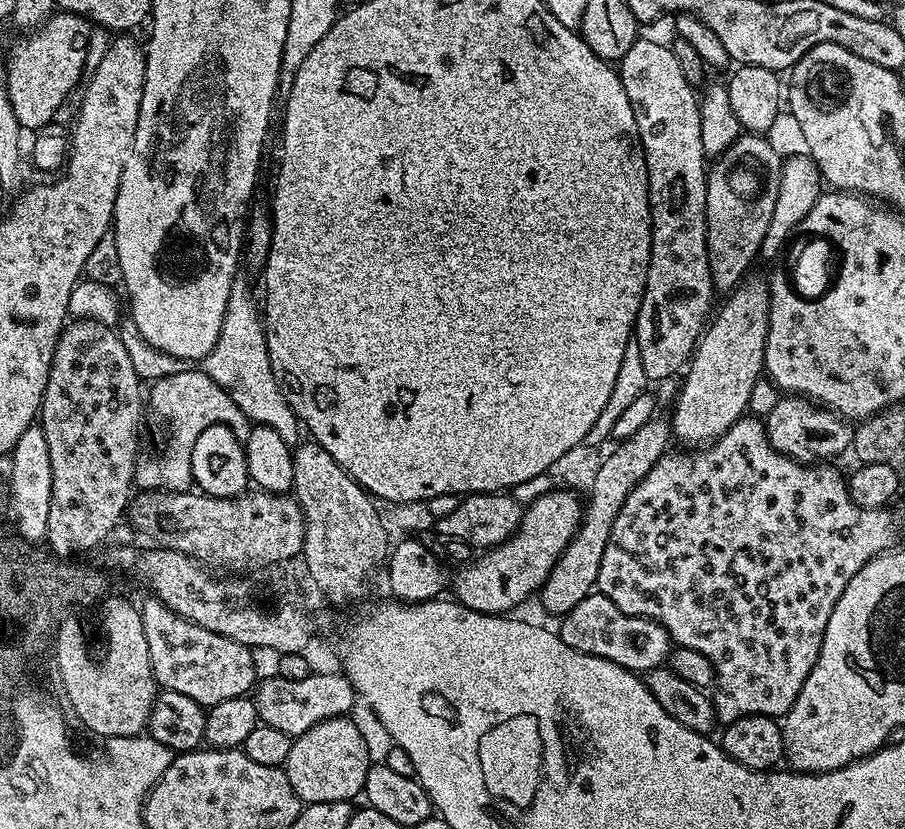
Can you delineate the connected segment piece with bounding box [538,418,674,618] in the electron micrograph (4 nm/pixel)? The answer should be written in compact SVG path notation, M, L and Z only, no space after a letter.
M654 418L638 430L638 434L632 434L630 438L621 440L615 445L610 454L610 458L604 463L602 470L598 473L598 478L591 484L590 491L586 496L586 507L582 512L582 521L579 531L568 543L566 550L558 558L558 562L552 567L549 574L538 593L538 601L555 618L562 618L582 598L593 595L596 583L598 582L598 572L602 570L602 556L606 554L606 548L610 542L612 527L622 510L626 506L626 498L650 474L650 470L664 457L664 453L669 451L673 443L674 433L672 425L667 419Z

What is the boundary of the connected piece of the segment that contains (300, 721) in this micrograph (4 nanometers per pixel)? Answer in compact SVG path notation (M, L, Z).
M324 672L321 676L313 674L297 680L271 679L261 679L255 689L256 715L259 723L274 726L274 730L282 730L282 734L293 738L326 719L347 717L351 708L358 704L357 694L343 674L335 676L332 672Z

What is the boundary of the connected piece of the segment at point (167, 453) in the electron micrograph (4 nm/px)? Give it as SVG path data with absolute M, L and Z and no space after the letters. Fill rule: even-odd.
M202 368L186 370L153 381L148 392L148 404L166 422L168 436L160 456L150 468L138 466L133 476L133 485L139 491L164 491L186 493L193 489L193 450L195 439L212 425L226 425L241 442L248 440L253 430L251 420L235 405L230 394L210 378Z

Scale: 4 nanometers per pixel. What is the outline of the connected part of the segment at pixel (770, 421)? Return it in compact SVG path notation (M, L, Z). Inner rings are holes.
M795 394L781 395L778 406L774 406L766 418L766 431L768 441L776 450L791 460L799 460L801 464L832 462L835 456L853 447L854 428L845 417Z

